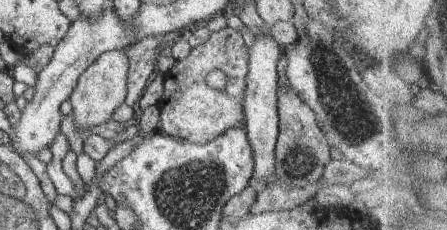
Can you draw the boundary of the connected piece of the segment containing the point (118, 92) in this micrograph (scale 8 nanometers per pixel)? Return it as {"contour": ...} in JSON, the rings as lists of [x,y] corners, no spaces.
{"contour":[[[112,50],[100,54],[96,61],[80,74],[76,87],[70,96],[71,114],[76,130],[88,130],[88,127],[110,122],[116,108],[125,102],[129,68],[125,50]]]}

